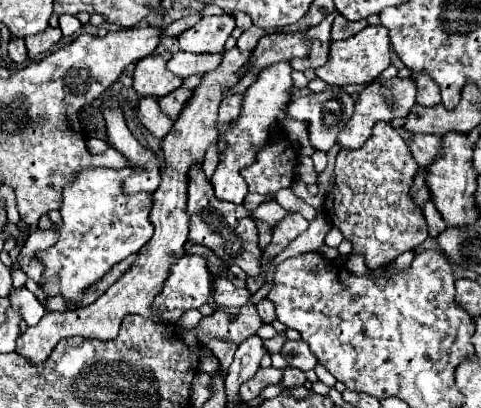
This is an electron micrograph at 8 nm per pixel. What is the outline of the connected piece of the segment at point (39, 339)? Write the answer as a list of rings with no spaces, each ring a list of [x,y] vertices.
[[[238,48],[226,50],[220,66],[212,72],[206,72],[202,76],[200,86],[194,90],[190,100],[186,102],[184,110],[180,116],[174,120],[172,130],[162,138],[162,156],[164,156],[164,172],[162,172],[162,182],[158,190],[152,194],[154,206],[150,212],[150,222],[154,224],[154,236],[150,242],[140,250],[138,262],[120,278],[116,280],[104,296],[100,296],[96,302],[84,308],[76,310],[66,310],[66,312],[48,312],[42,322],[36,326],[28,326],[26,332],[18,336],[18,346],[16,352],[22,354],[30,364],[42,364],[54,346],[68,336],[82,336],[82,338],[96,338],[96,340],[112,340],[118,336],[120,322],[126,314],[140,314],[144,318],[156,320],[152,302],[156,294],[162,290],[170,266],[178,262],[178,258],[184,256],[184,244],[188,240],[188,214],[184,212],[186,208],[186,180],[188,180],[188,170],[192,164],[202,162],[206,148],[218,140],[218,132],[214,130],[218,106],[222,102],[222,88],[230,88],[238,82],[236,72],[248,62],[250,54],[240,52]]]

